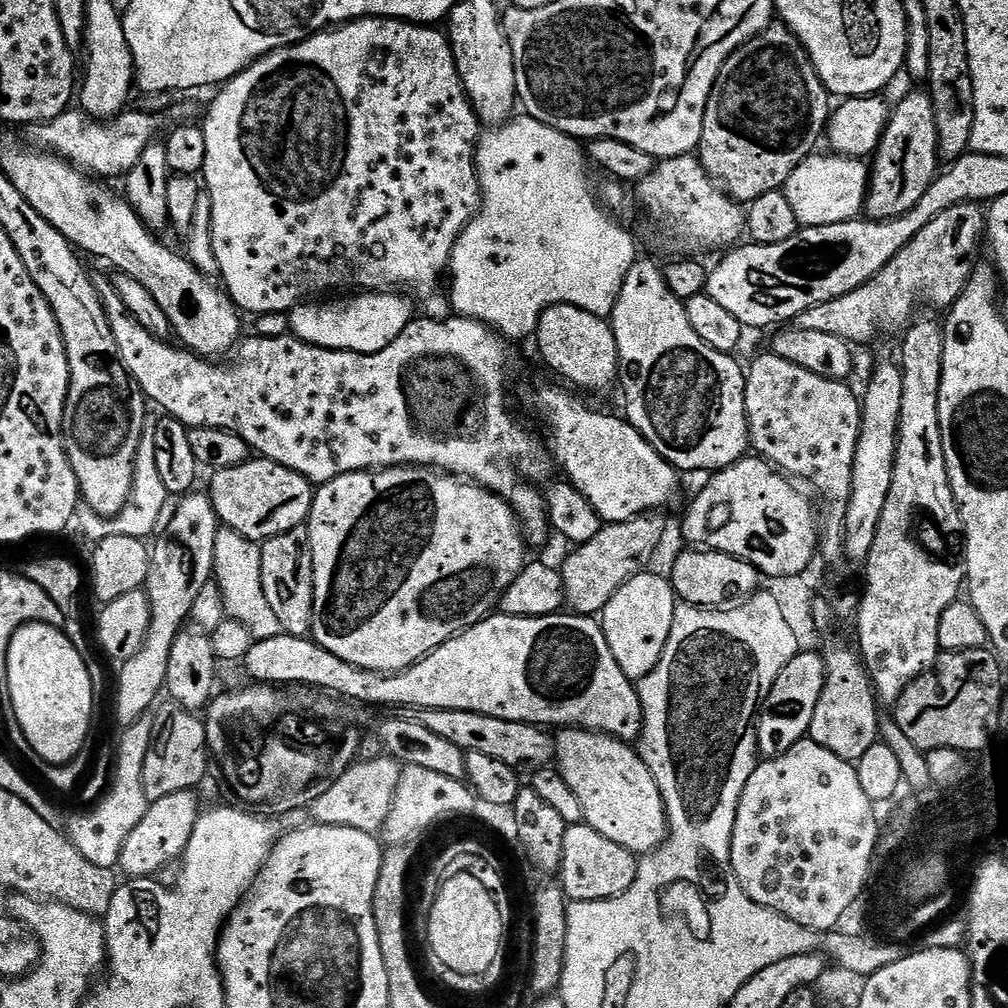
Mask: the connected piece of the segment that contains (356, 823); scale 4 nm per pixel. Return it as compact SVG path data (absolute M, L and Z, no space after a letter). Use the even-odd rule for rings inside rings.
M387 755L353 763L309 807L311 819L318 824L344 825L375 835L385 824L400 781L399 763Z

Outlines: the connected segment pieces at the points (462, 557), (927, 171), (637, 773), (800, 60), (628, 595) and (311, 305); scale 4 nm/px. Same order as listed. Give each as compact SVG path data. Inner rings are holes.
M403 464L397 468L382 468L367 472L347 472L330 482L319 485L312 497L312 513L308 515L306 527L310 534L310 550L314 558L314 614L312 615L311 639L321 644L330 654L358 666L362 670L375 672L401 672L414 666L423 656L429 656L435 648L450 638L482 622L499 605L504 591L518 578L525 566L526 545L524 534L512 513L512 507L500 496L487 492L479 484L457 478L422 464Z
M920 90L902 97L896 108L894 104L891 109L888 127L884 129L884 137L870 164L866 212L871 219L896 220L906 215L910 206L926 194L938 175L937 148L938 134L931 96Z
M569 728L554 736L554 764L561 778L574 790L582 802L584 823L594 826L598 834L606 834L610 842L618 842L626 850L637 854L651 854L664 842L668 834L668 815L664 799L639 751L631 743L605 736L603 732L589 732L587 728Z
M783 22L769 24L726 58L710 90L698 149L701 166L733 200L744 206L761 194L781 191L797 175L800 165L813 155L812 147L825 135L830 115L828 100L830 93L818 78L799 38Z
M645 570L634 578L630 578L623 584L620 589L610 598L610 602L606 602L604 611L602 613L602 627L606 634L606 642L610 642L610 654L614 654L614 662L618 662L618 666L622 666L622 674L626 674L628 679L633 682L639 682L646 674L650 674L650 670L654 670L654 666L658 666L658 658L662 658L662 650L666 646L666 642L670 638L670 626L674 622L674 614L678 607L678 597L675 590L672 589L672 581L667 575L659 576L653 570Z
M368 290L363 294L348 294L345 296L348 296L345 300L332 300L336 298L325 299L328 300L325 304L316 304L320 302L301 302L297 304L290 313L290 319L292 319L292 328L290 328L291 335L295 336L297 340L303 340L304 343L313 344L319 348L333 348L336 352L360 352L363 356L370 356L373 352L377 352L386 346L390 346L390 342L394 342L394 338L398 338L398 334L402 334L402 330L406 330L406 326L412 323L414 319L414 313L412 313L412 308L414 312L414 304L407 295L397 294L392 290Z

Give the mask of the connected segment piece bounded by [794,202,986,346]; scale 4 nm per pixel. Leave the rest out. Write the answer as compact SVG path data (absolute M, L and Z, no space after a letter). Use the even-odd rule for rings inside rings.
M965 202L950 206L942 210L942 214L938 214L930 226L918 230L914 239L898 250L898 254L894 254L892 261L874 279L842 298L810 306L810 310L796 317L795 327L834 334L853 346L859 346L870 343L876 332L888 332L891 328L907 329L917 315L916 307L923 300L936 308L951 309L952 303L972 278L978 263L976 255L980 248L982 252L985 236L986 212L979 203Z

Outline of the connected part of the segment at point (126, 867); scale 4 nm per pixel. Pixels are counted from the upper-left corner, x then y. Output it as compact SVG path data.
M194 790L178 791L177 794L153 800L138 826L130 832L130 837L123 843L122 854L119 856L119 869L129 879L147 879L154 876L168 864L183 855L190 842L202 805Z

